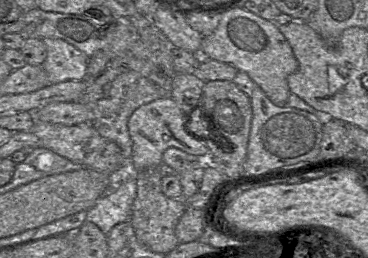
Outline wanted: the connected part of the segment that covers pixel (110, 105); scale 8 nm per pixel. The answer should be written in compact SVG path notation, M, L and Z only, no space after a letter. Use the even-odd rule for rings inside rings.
M134 71L124 72L115 78L108 96L91 105L93 111L91 124L100 136L119 146L125 160L130 160L132 155L132 141L128 132L130 116L138 107L167 95L163 88L141 74Z

